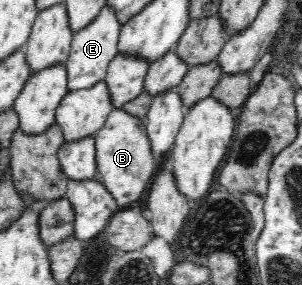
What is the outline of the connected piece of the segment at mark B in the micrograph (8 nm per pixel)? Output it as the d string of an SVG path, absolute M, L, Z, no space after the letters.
M115 108L108 116L105 125L95 132L97 177L115 197L120 209L129 208L131 202L141 200L149 188L157 169L151 142L147 135L145 120L141 120L123 110Z

